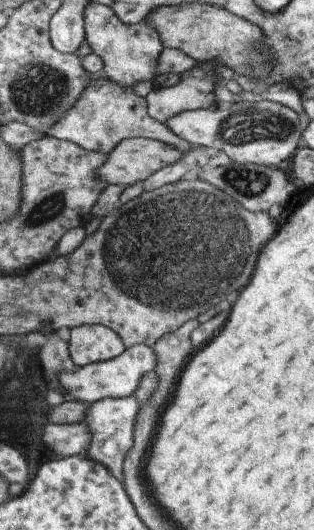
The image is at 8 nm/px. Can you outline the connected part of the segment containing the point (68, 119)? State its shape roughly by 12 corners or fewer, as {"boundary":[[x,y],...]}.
{"boundary":[[93,77],[47,131],[110,153],[128,138],[187,152],[145,98]]}

